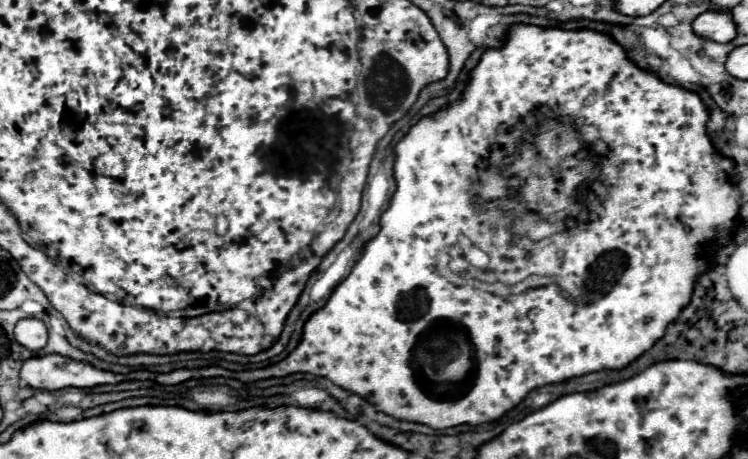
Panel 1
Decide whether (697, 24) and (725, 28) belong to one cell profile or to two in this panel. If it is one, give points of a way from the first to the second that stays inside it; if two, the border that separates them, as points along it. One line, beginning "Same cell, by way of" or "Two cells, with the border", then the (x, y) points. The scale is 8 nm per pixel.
Same cell, by way of (711, 26)

